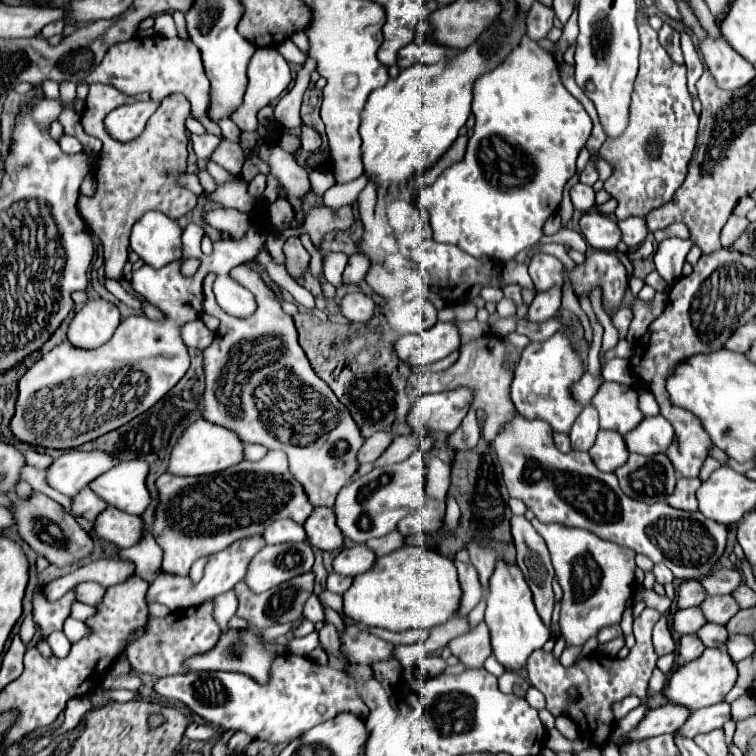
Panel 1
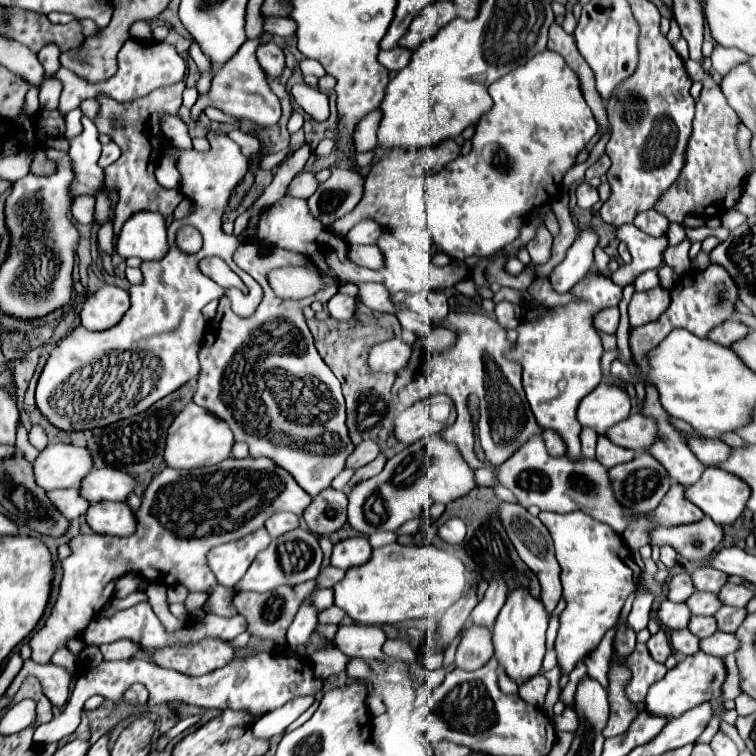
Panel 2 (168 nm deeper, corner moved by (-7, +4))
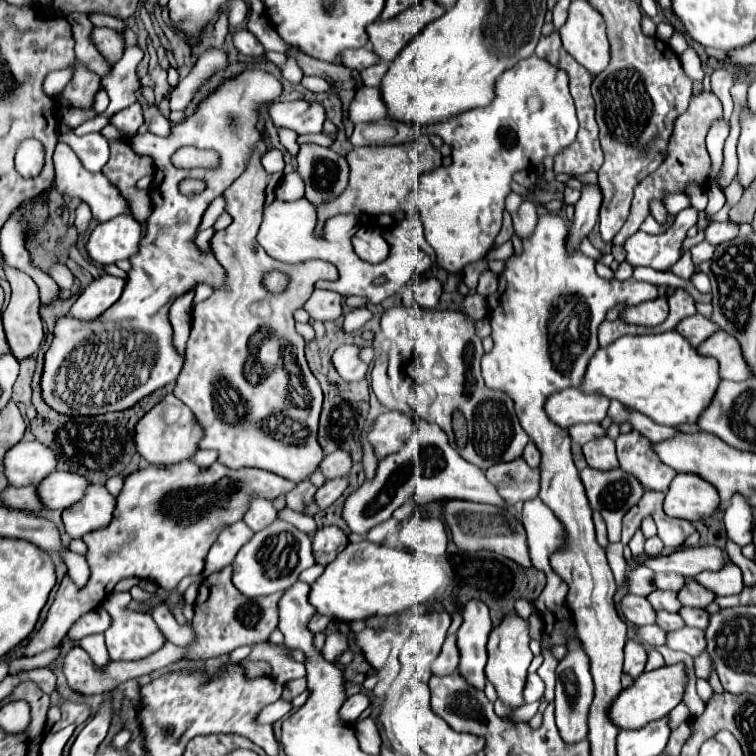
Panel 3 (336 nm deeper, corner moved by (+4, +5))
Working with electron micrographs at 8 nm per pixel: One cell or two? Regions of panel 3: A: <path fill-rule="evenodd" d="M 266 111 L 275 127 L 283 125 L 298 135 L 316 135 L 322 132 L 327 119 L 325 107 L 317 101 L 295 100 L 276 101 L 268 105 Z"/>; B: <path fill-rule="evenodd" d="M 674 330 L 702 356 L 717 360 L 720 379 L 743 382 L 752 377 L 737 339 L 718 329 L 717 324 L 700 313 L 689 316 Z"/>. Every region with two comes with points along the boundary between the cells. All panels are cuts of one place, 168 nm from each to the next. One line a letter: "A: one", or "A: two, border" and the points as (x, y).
A: one
B: two, border (718, 330), (705, 339), (696, 349)

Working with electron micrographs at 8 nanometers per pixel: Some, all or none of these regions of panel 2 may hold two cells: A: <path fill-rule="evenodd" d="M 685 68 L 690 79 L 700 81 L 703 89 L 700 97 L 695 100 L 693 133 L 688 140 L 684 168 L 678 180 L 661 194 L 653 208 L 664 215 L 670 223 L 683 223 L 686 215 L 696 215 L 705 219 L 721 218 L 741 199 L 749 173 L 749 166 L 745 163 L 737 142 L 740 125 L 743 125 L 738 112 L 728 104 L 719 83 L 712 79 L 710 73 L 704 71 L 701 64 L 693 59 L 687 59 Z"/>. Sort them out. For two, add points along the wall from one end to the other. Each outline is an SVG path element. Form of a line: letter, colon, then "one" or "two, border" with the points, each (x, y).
A: one

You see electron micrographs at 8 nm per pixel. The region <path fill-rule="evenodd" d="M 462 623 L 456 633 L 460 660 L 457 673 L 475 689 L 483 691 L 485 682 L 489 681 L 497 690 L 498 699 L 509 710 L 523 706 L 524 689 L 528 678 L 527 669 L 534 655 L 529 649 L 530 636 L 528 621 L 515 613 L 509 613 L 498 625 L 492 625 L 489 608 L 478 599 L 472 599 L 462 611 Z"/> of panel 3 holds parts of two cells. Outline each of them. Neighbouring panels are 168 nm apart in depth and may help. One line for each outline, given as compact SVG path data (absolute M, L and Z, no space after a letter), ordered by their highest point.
M472 599L464 607L462 616L463 624L456 633L457 648L460 651L456 671L473 688L483 691L487 682L484 672L488 662L486 645L489 633L494 628L490 610L483 601Z
M509 613L502 622L492 628L486 645L488 652L488 662L484 668L486 680L495 686L498 699L511 711L526 704L524 689L528 678L527 669L534 657L529 649L531 640L529 633L528 621L515 613Z

